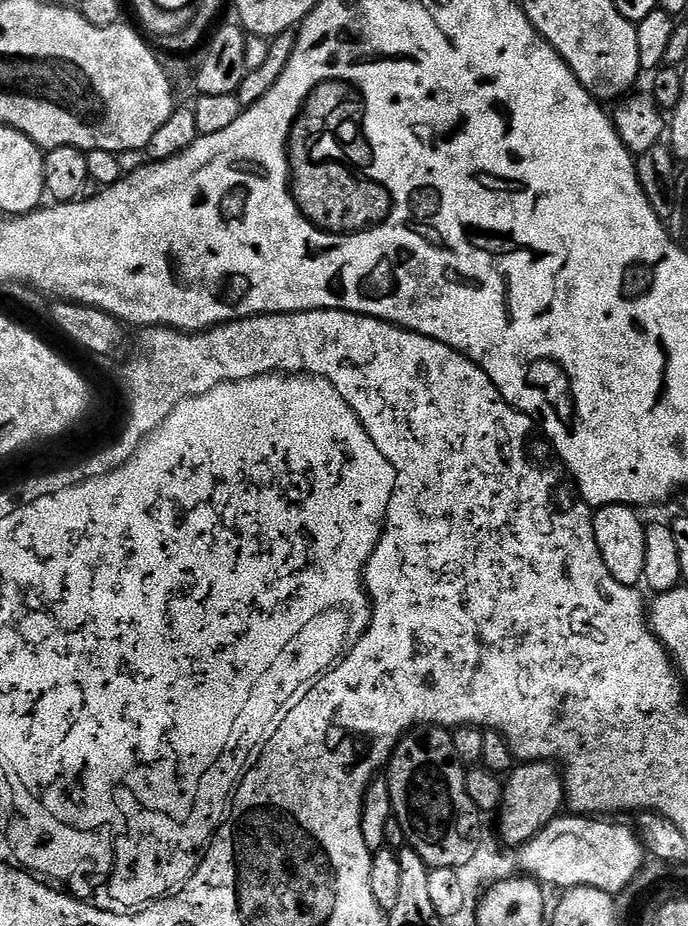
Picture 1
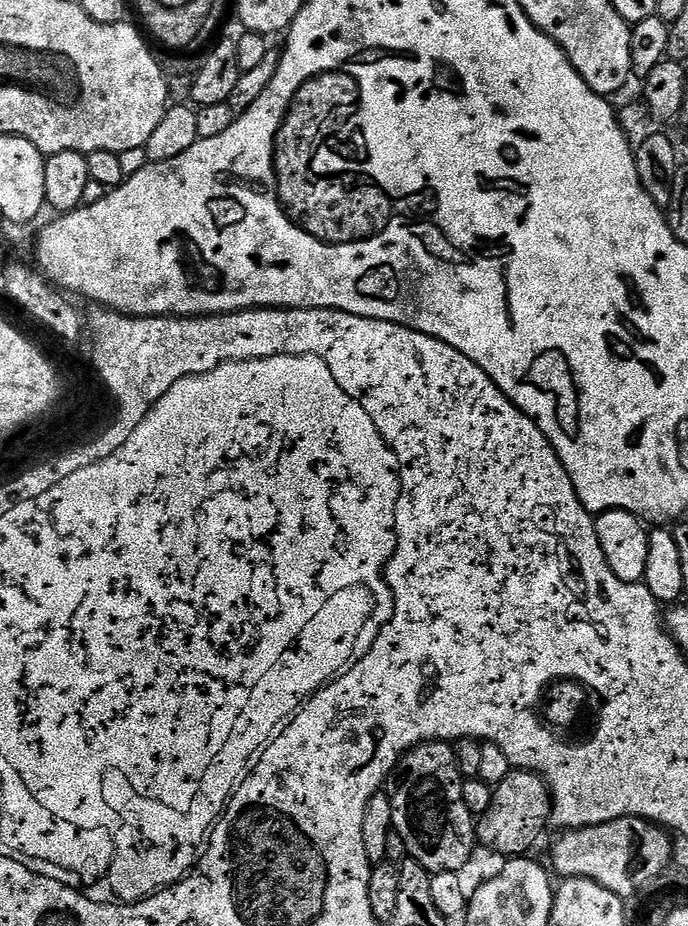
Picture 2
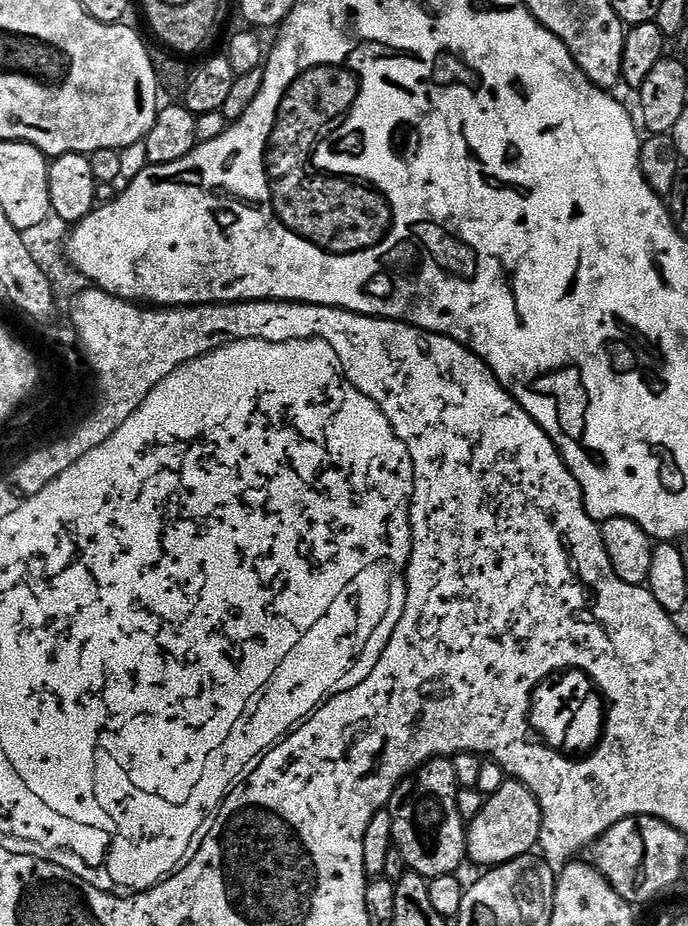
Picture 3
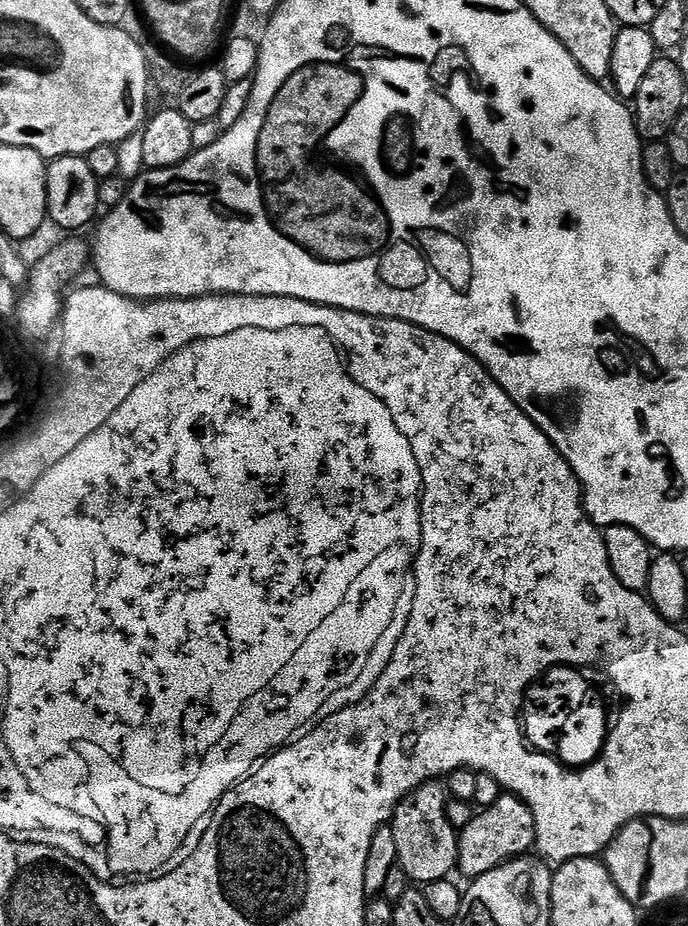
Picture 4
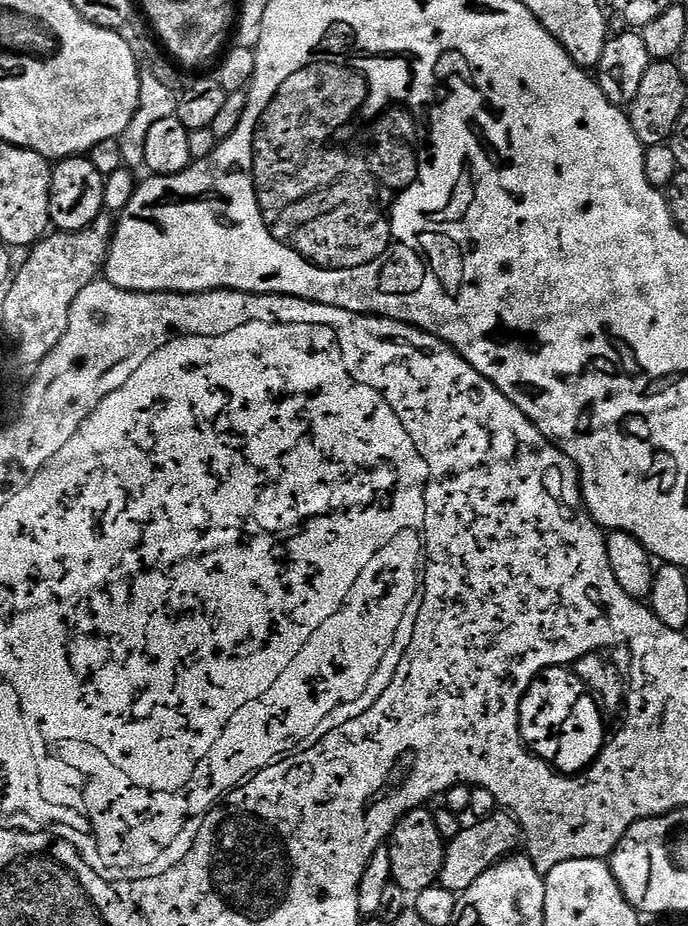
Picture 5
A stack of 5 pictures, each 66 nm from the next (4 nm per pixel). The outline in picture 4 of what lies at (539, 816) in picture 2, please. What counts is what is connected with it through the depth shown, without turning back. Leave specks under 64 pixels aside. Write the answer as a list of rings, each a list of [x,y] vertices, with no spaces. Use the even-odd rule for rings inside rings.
[[[502,794],[494,806],[477,811],[470,826],[459,829],[456,867],[459,875],[475,878],[533,851],[536,842],[534,816],[518,796]]]

